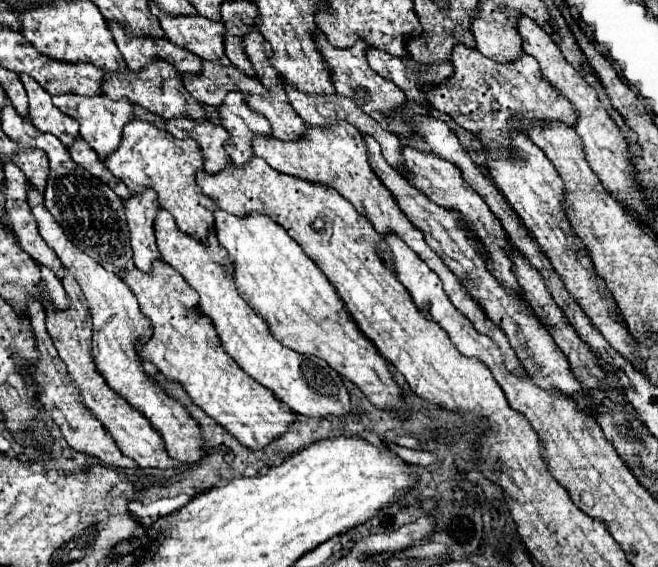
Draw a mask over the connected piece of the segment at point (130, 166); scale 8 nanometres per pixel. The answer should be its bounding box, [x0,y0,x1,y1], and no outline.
[105,119,219,243]

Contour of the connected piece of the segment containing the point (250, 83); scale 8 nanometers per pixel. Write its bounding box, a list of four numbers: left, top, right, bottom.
[183,63,267,105]

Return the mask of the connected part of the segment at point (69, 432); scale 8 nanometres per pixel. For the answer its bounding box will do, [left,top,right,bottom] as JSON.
[29,299,137,469]

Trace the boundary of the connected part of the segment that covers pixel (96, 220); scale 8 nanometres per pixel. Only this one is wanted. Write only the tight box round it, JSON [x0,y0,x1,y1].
[1,103,133,273]

